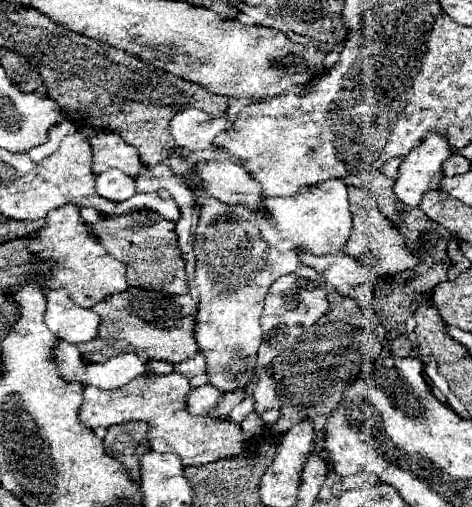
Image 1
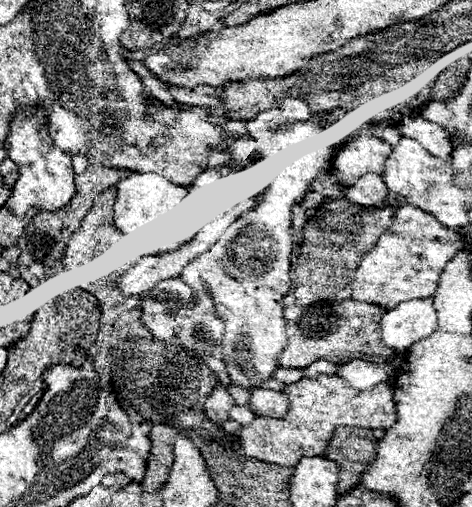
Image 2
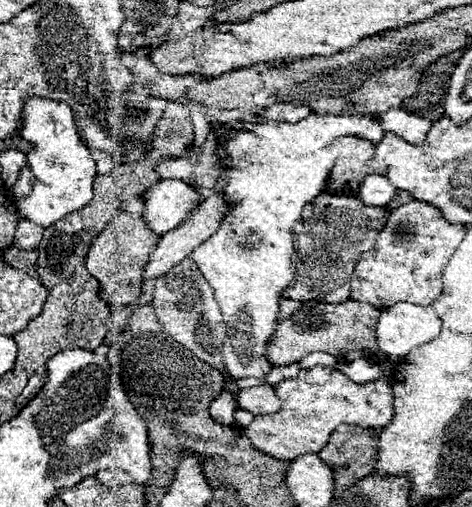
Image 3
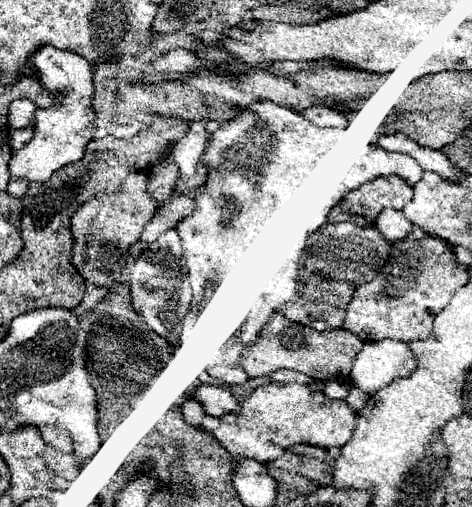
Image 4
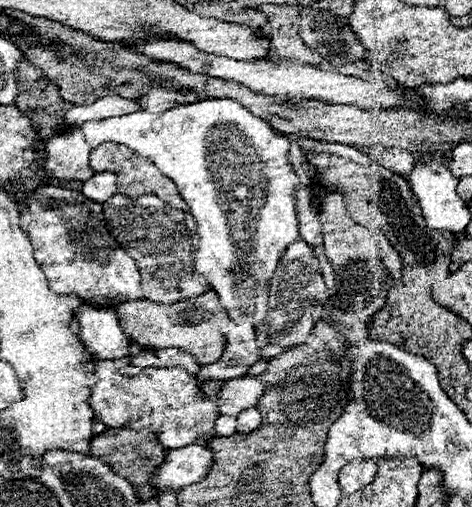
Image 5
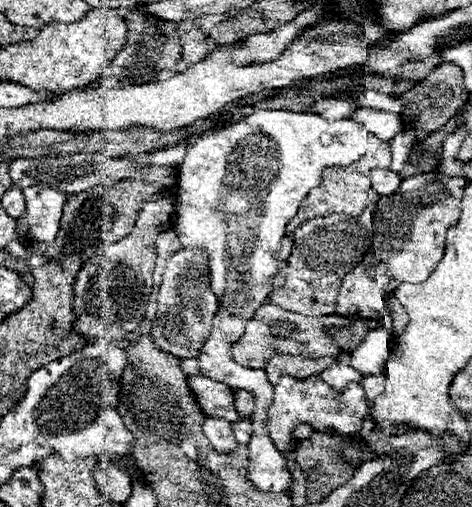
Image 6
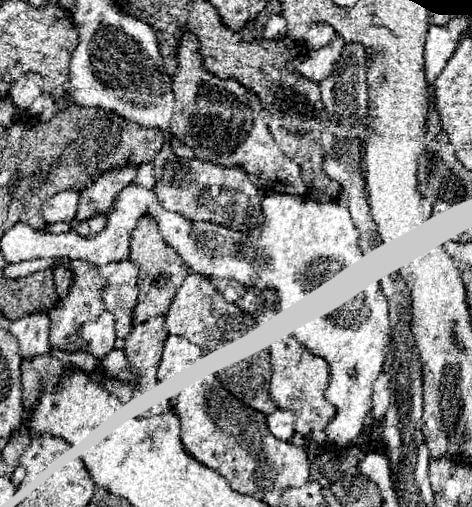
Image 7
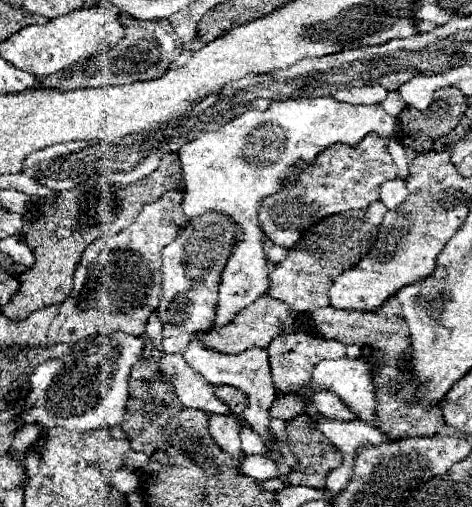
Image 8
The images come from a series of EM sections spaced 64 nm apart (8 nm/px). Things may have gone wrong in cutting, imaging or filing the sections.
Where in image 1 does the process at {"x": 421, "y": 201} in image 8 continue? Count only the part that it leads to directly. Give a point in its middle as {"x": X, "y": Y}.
{"x": 79, "y": 265}

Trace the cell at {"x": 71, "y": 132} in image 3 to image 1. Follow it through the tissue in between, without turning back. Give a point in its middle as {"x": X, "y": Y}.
{"x": 420, "y": 171}

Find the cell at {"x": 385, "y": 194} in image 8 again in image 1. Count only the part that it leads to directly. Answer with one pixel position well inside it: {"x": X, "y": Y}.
{"x": 112, "y": 185}

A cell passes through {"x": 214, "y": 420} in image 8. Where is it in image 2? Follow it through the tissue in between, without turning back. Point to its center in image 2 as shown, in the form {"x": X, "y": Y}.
{"x": 217, "y": 409}

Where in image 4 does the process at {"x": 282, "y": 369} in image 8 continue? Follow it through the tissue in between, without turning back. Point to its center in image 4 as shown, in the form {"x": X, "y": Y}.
{"x": 280, "y": 375}

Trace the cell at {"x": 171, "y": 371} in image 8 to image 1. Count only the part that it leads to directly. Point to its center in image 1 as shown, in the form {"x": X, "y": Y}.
{"x": 202, "y": 399}

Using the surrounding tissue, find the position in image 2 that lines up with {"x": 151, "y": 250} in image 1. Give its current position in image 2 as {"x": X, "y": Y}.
{"x": 331, "y": 255}

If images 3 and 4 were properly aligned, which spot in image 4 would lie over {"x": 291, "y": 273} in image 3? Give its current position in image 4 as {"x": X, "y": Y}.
{"x": 292, "y": 292}

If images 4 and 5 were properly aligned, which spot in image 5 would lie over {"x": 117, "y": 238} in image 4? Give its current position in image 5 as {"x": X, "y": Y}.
{"x": 354, "y": 263}

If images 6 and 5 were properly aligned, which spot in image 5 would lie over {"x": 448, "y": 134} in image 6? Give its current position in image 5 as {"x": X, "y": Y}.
{"x": 30, "y": 141}

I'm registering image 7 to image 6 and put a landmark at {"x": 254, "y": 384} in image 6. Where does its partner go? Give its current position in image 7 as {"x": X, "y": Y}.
{"x": 110, "y": 245}

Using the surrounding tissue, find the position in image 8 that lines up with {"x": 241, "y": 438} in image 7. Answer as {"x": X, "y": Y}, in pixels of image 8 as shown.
{"x": 409, "y": 228}

